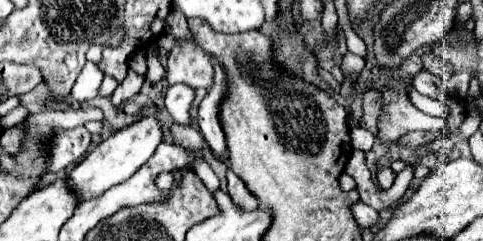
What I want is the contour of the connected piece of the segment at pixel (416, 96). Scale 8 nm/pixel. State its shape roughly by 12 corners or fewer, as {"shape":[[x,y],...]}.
{"shape":[[410,84],[409,97],[419,110],[448,118],[444,102],[421,95]]}

